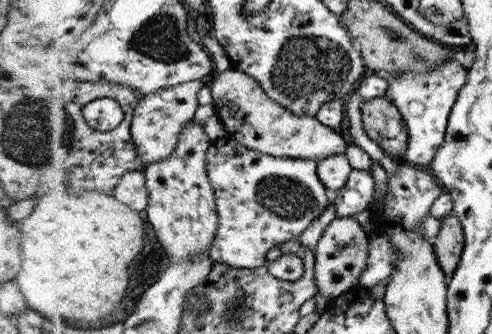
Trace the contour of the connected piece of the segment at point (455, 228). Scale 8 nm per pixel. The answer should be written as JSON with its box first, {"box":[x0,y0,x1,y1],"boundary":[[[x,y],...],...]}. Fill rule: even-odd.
{"box":[433,213,466,275],"boundary":[[[454,213],[445,215],[440,220],[441,228],[433,242],[433,246],[440,267],[443,268],[445,275],[448,275],[458,269],[459,262],[462,261],[466,236],[463,234],[462,222]]]}

